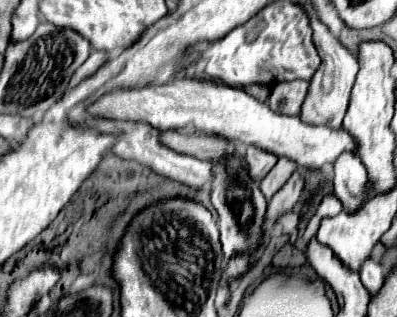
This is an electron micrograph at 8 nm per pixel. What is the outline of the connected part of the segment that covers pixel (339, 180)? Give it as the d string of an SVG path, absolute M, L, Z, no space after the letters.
M356 151L342 153L334 165L334 193L338 199L342 199L346 211L354 211L364 199L364 185L368 181L366 167L362 165L362 159Z

